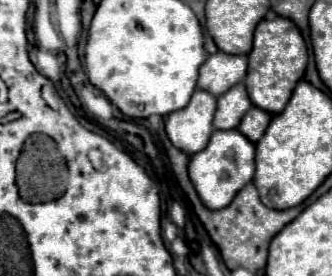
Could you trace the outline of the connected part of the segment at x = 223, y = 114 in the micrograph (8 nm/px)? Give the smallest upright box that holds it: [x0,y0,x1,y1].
[214,84,252,130]

